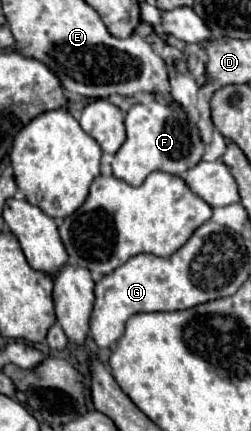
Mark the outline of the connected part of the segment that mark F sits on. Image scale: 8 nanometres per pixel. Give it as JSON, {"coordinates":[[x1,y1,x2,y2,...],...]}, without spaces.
{"coordinates":[[150,101,138,103,126,113,126,141,118,149,112,161,114,177,138,187,152,171,166,171,184,177,204,155,204,145,198,135,198,127,190,123,188,113,174,111,164,103]]}

